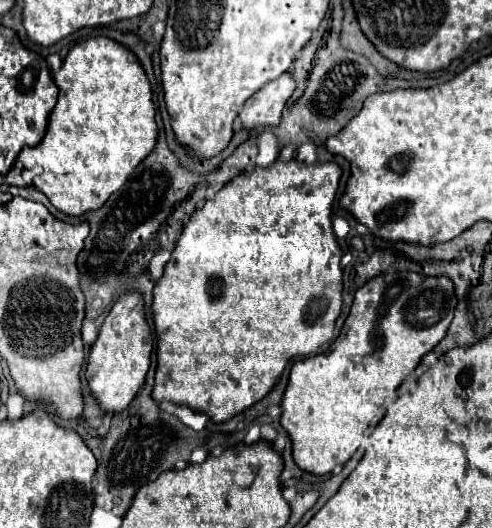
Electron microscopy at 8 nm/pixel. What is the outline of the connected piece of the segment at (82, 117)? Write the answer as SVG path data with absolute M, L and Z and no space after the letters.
M91 37L77 43L53 79L59 87L59 97L49 115L47 133L39 145L25 147L17 159L25 169L41 167L33 185L43 191L59 211L67 215L83 215L87 211L101 209L105 201L127 181L143 157L155 147L159 131L155 123L151 83L137 55L109 37Z

